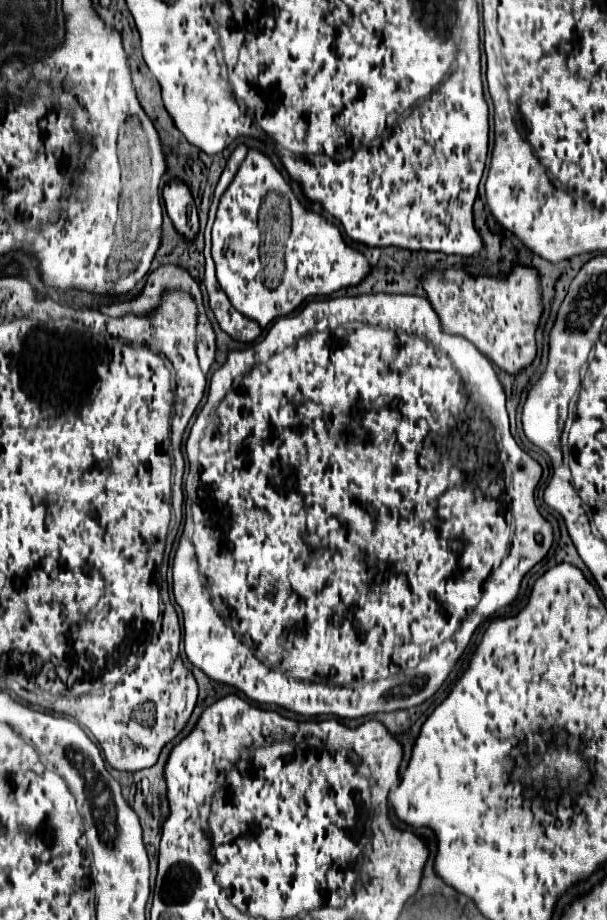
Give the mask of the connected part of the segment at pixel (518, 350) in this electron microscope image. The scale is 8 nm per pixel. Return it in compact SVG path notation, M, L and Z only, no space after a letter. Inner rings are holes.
M516 266L506 278L472 278L468 272L452 268L446 272L428 274L422 284L436 314L440 316L444 332L464 336L508 374L520 372L534 360L534 334L542 314L540 280L534 268Z

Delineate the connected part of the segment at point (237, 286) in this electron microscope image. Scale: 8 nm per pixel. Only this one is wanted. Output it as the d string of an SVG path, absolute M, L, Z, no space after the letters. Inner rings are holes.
M256 148L248 150L232 184L220 198L212 226L212 258L216 262L218 282L232 306L246 318L258 322L260 328L266 328L280 314L290 314L310 296L328 296L340 288L358 286L372 270L368 258L344 242L338 226L318 212L308 210L270 156Z

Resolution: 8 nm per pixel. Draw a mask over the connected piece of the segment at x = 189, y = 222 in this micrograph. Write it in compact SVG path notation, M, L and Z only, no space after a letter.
M172 180L170 184L166 184L164 202L176 232L186 240L194 240L198 236L198 214L186 184L178 180Z

